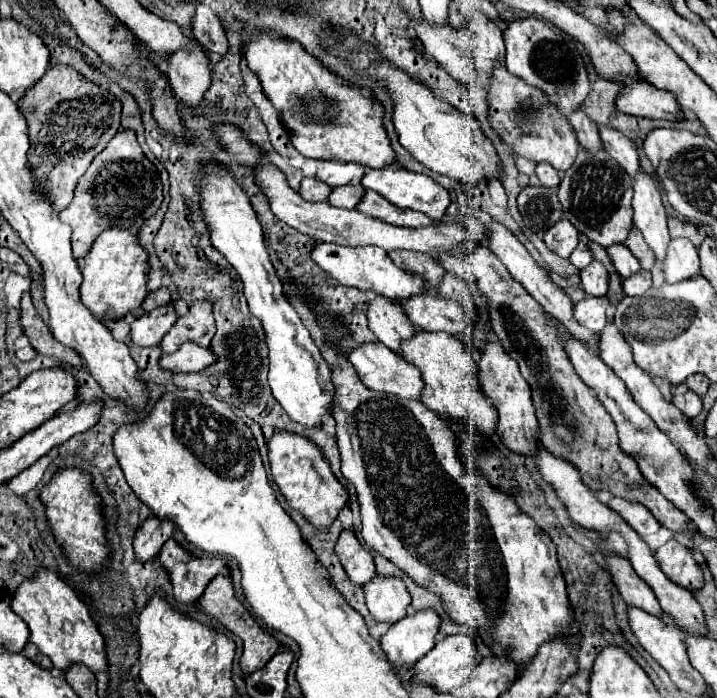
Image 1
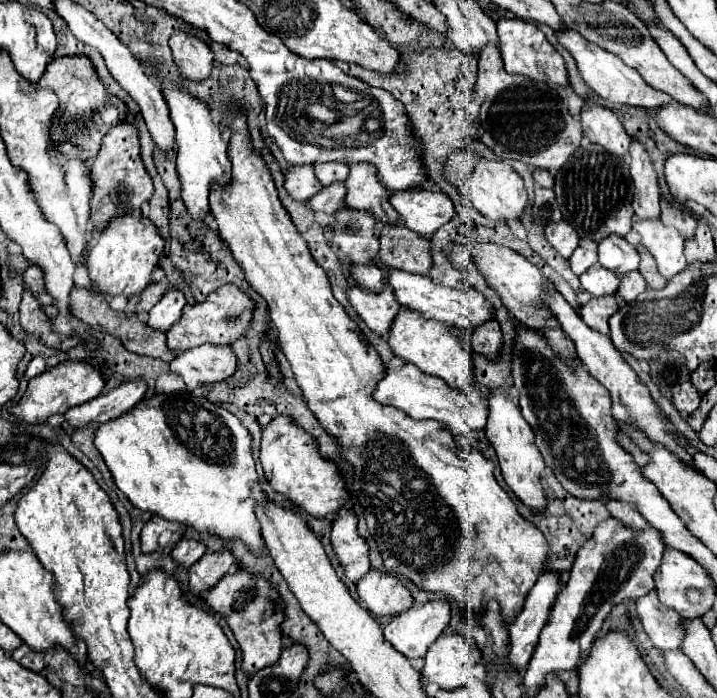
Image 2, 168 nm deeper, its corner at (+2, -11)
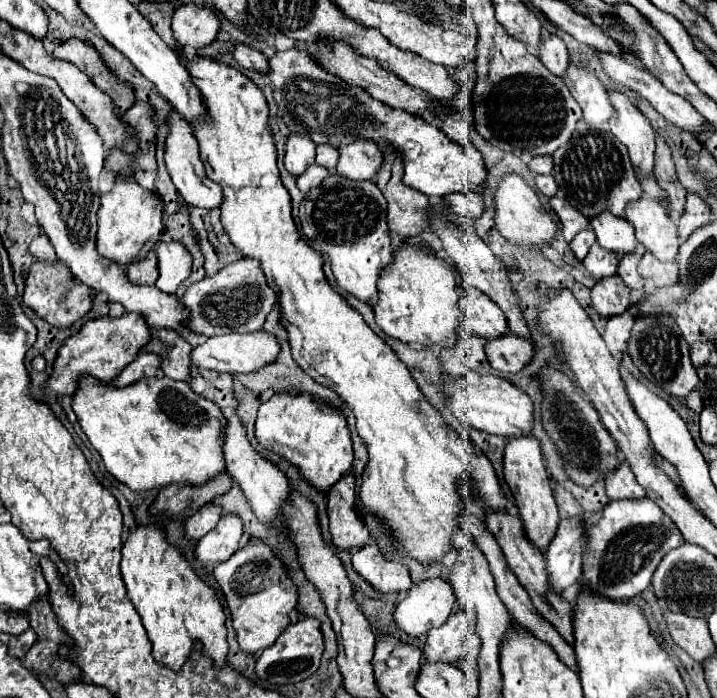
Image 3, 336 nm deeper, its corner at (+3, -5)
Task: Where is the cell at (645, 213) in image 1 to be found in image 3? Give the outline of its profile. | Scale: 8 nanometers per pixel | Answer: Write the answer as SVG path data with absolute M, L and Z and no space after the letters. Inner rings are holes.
M607 91L613 105L613 115L609 119L611 133L629 149L631 163L641 171L653 169L655 153L655 131L649 119L629 101L621 91Z

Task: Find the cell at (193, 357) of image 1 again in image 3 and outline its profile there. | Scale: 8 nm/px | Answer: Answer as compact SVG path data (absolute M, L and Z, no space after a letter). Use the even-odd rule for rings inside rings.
M253 331L253 333L229 333L221 337L209 337L205 343L193 349L193 365L201 369L213 371L227 371L227 373L251 373L265 365L271 365L277 359L279 341L275 335L267 331Z

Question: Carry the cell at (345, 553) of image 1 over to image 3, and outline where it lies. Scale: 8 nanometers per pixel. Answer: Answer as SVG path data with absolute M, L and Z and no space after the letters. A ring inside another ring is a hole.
M345 473L327 493L329 529L333 545L343 549L359 549L369 541L369 529L355 507L355 475Z

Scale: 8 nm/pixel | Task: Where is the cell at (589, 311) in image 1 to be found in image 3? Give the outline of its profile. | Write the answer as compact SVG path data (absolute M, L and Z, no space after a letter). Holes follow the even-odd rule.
M609 275L597 281L597 285L591 289L593 307L597 313L611 317L617 313L623 313L631 305L629 287L623 283L619 275Z

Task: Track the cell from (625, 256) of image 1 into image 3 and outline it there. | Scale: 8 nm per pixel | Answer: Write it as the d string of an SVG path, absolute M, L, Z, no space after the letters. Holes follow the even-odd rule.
M599 213L589 219L591 227L597 233L599 245L611 249L619 255L631 253L637 245L633 225L625 217L617 217L613 213Z

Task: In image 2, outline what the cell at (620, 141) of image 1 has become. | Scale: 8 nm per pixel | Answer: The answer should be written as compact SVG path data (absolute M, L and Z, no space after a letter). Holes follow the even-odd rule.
M586 103L582 109L582 129L584 135L592 141L602 145L606 151L618 157L626 157L630 151L630 135L626 135L624 127L618 123L618 117L600 105Z

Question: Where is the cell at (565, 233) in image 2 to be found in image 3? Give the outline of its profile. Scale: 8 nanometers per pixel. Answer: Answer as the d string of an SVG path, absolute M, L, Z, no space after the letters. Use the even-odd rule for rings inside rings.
M553 197L551 201L551 207L555 209L555 213L559 215L561 219L561 231L563 231L563 237L565 241L569 243L581 229L585 229L589 225L589 219L585 215L581 215L581 211L577 211L565 197Z

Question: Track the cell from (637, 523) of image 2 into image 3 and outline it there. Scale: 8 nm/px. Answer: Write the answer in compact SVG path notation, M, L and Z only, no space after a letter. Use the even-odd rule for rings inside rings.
M621 461L615 471L605 477L605 487L611 499L637 499L645 497L645 489L637 483L631 465L627 461Z

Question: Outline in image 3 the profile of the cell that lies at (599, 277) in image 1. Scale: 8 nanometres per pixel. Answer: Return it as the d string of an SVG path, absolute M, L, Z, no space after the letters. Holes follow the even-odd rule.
M593 245L587 253L587 257L583 259L583 265L587 269L587 273L591 273L595 279L601 279L601 277L607 277L607 275L613 275L617 271L617 265L619 265L619 255L609 251L609 249L603 249L601 245Z

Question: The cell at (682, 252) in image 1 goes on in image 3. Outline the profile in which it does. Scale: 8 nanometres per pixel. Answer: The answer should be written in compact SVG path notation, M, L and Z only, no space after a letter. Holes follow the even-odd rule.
M639 197L629 201L625 207L625 217L635 227L635 237L645 245L659 261L675 261L679 249L679 237L673 217L655 201Z

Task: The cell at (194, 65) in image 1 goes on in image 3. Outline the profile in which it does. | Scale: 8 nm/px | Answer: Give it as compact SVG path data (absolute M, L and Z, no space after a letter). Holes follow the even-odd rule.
M187 3L175 9L173 13L173 35L175 41L183 47L205 47L215 41L221 21L215 9L207 5Z

